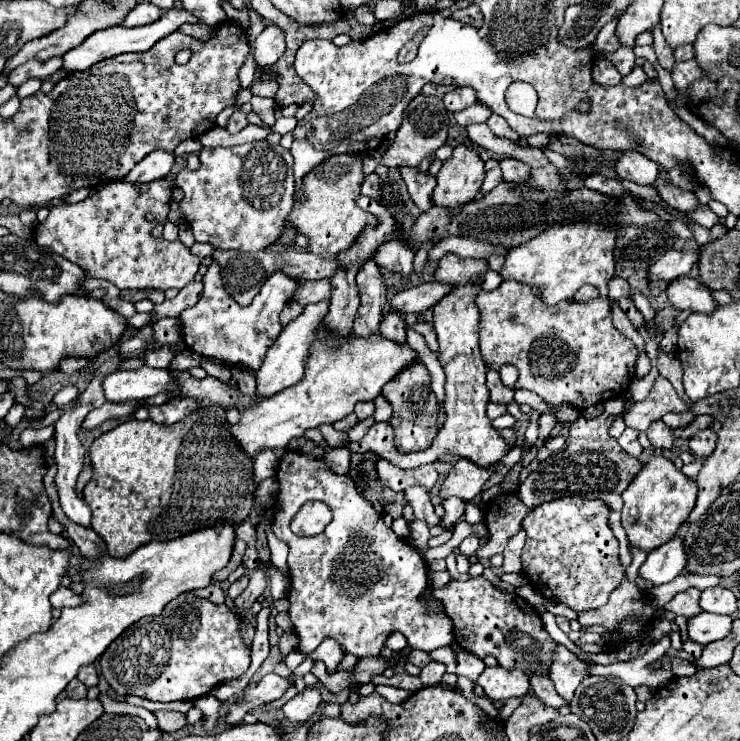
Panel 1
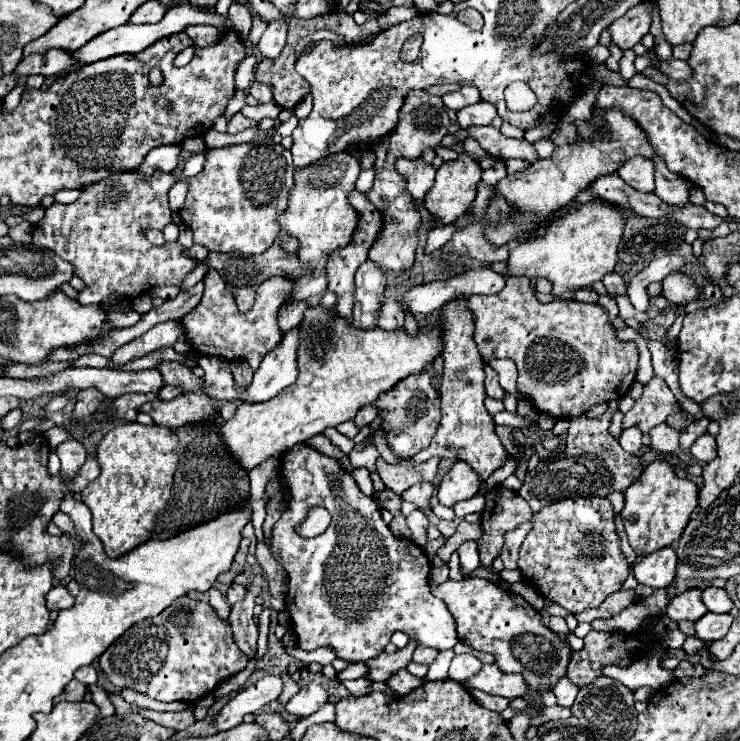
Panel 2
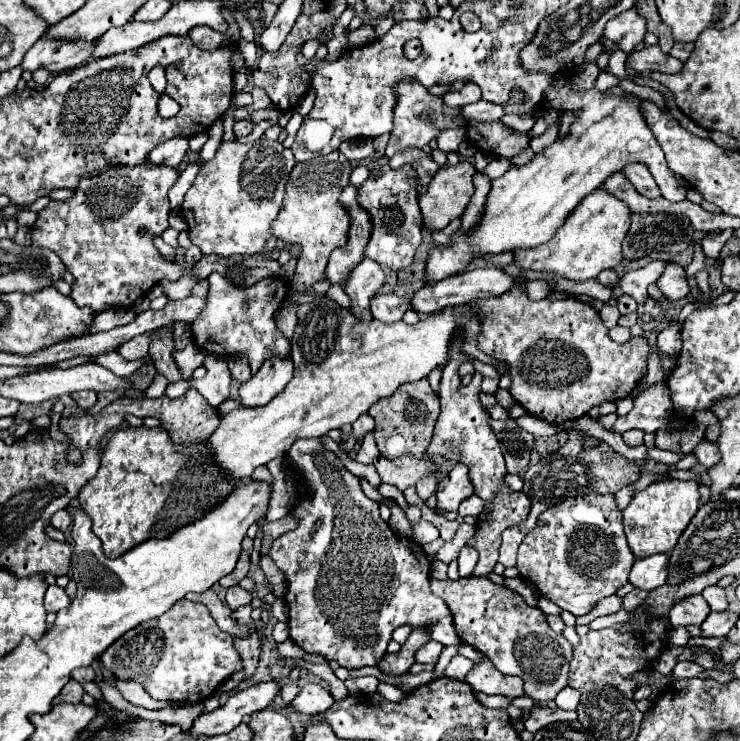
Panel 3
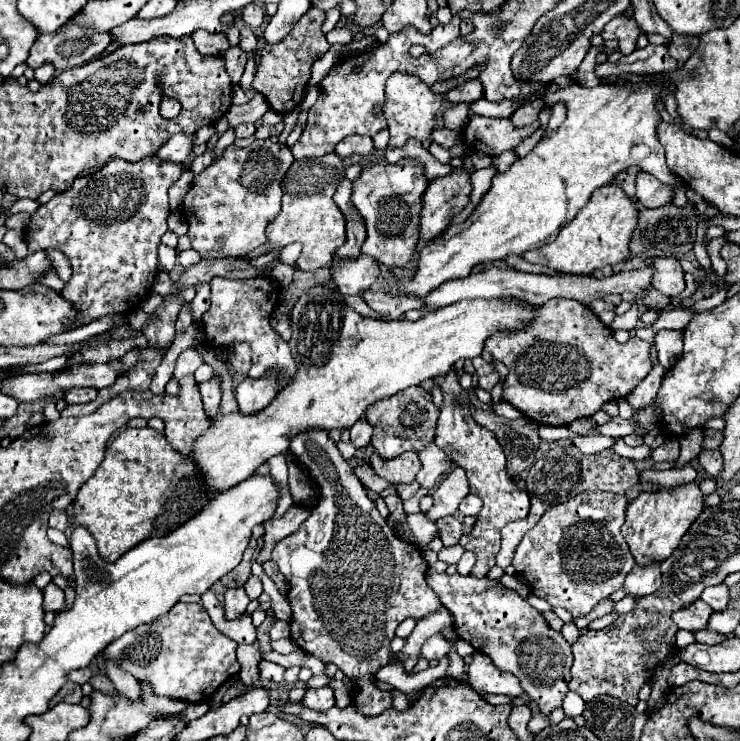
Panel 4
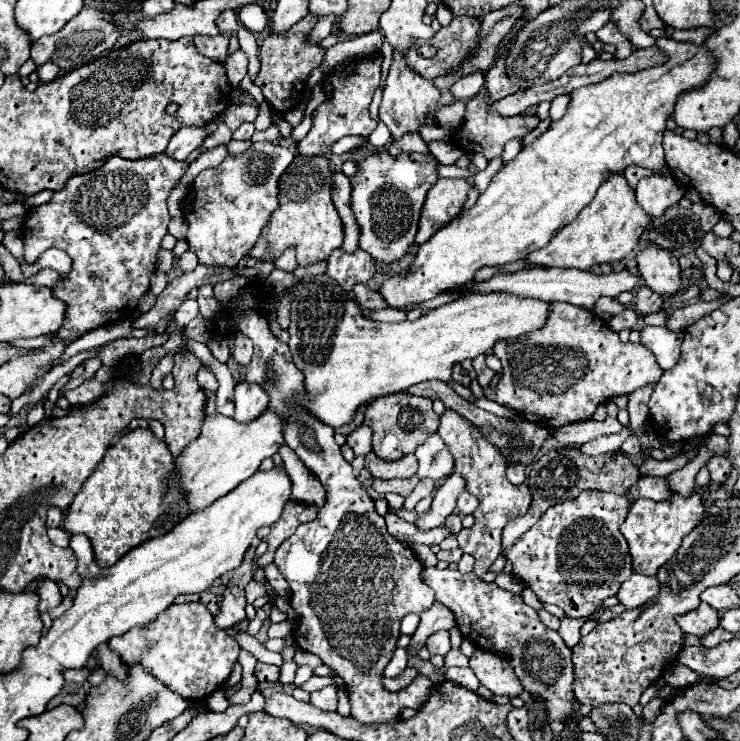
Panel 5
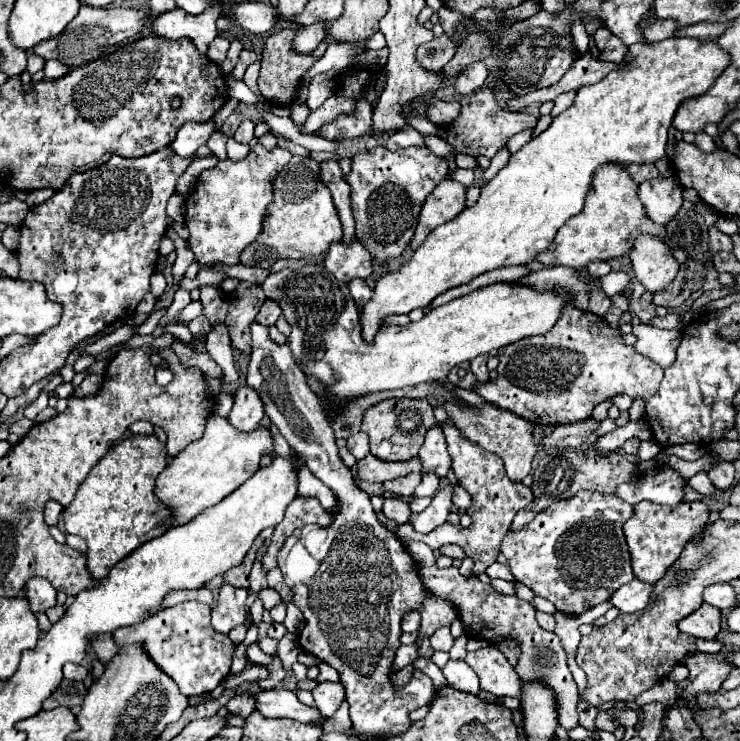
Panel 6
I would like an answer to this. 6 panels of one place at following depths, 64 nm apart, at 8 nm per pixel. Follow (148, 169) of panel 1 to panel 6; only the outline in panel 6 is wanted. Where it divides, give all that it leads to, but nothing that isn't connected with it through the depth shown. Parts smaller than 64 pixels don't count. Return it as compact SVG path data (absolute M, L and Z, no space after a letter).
M214 118L208 122L186 122L180 130L176 140L170 144L178 156L192 156L200 146L208 142L208 138L216 132Z

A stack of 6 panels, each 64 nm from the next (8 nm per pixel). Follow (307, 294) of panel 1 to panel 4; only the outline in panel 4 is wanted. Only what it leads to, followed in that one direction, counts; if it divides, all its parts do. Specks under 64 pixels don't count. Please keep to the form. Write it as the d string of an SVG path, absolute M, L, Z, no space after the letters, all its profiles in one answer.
M326 154L322 158L310 160L294 160L290 170L284 176L284 196L280 214L266 228L268 252L276 248L284 248L290 242L302 244L302 254L298 258L298 270L316 272L320 266L330 264L336 248L340 248L346 240L346 222L332 196L336 192L336 184L344 178L344 164L338 154Z

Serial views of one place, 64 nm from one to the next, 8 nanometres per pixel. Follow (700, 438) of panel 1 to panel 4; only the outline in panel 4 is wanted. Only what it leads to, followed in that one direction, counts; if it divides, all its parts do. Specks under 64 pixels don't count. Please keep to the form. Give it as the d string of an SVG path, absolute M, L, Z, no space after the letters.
M702 450L698 460L700 460L700 466L706 470L708 476L716 478L722 472L724 462L722 462L722 454L718 450Z

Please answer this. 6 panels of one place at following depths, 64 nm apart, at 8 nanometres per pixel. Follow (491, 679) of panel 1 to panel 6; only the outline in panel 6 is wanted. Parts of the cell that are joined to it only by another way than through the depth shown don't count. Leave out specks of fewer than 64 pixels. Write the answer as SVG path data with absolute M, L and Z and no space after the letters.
M488 646L476 652L468 652L464 662L478 674L480 690L486 690L498 698L520 696L522 682L508 660L500 656L498 648Z

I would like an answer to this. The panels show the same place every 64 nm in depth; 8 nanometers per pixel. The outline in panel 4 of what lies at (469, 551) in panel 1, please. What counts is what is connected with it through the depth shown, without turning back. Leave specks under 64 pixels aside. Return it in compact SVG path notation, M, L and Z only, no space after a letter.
M464 552L462 558L460 558L460 562L458 562L458 572L462 576L468 576L470 570L472 570L472 566L474 566L474 562L476 562L476 554L474 552Z

